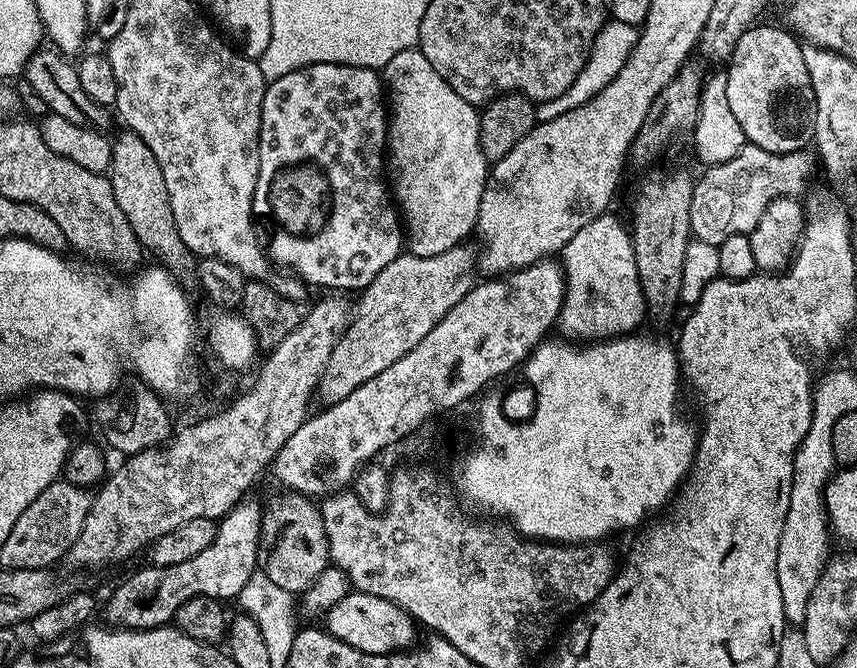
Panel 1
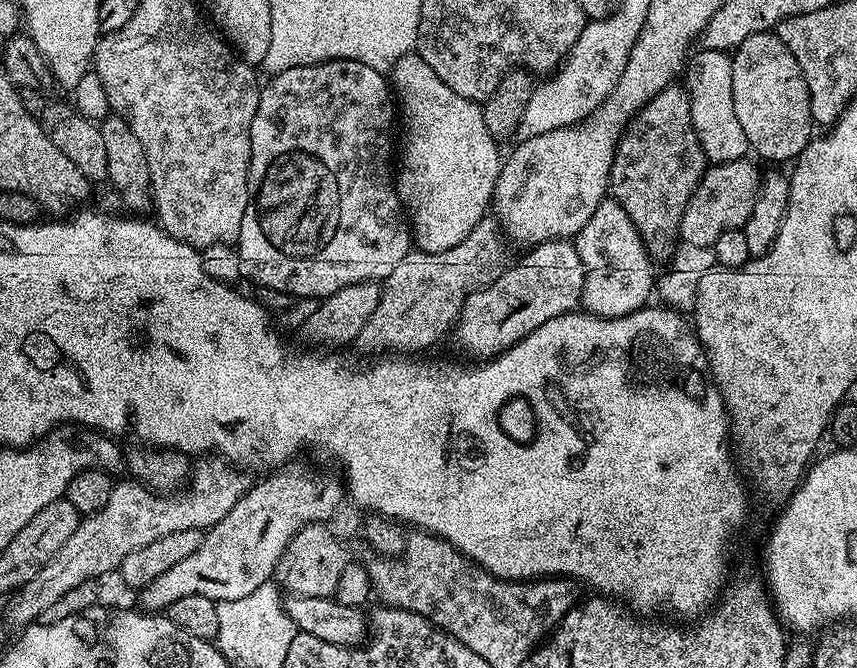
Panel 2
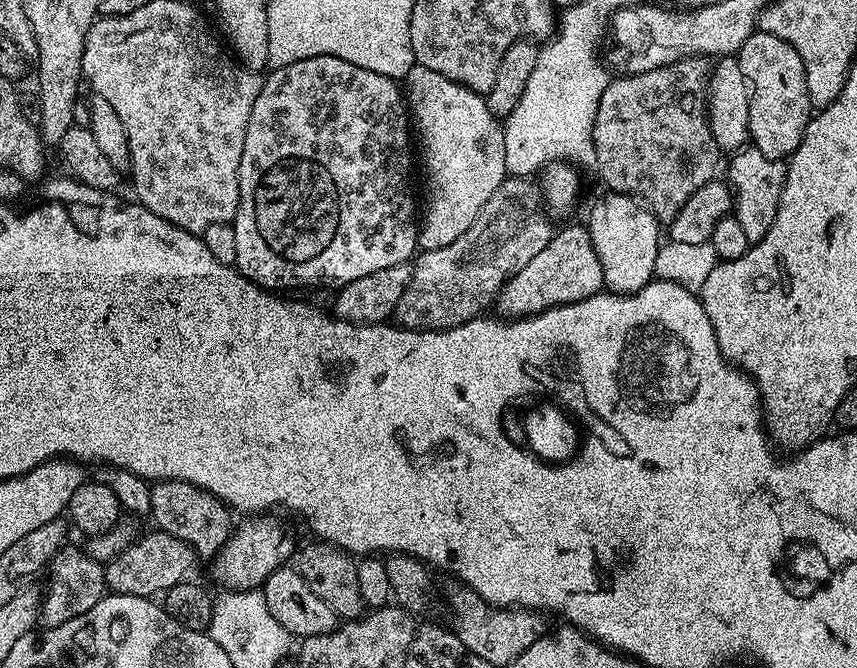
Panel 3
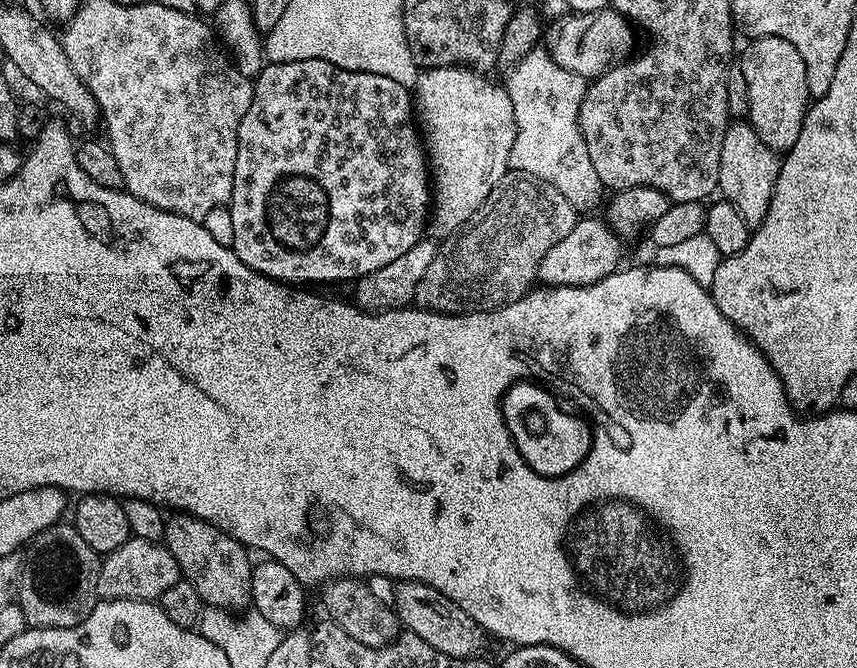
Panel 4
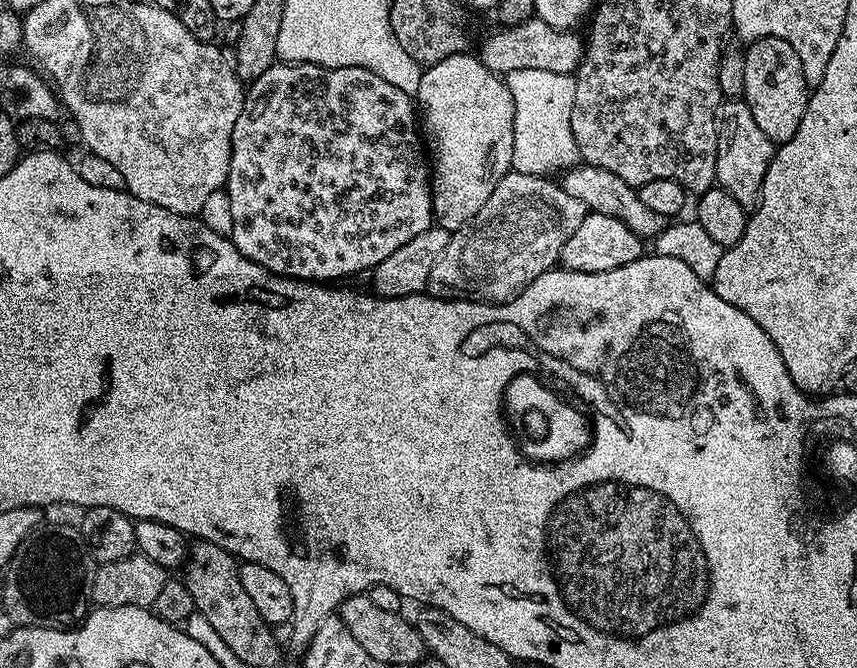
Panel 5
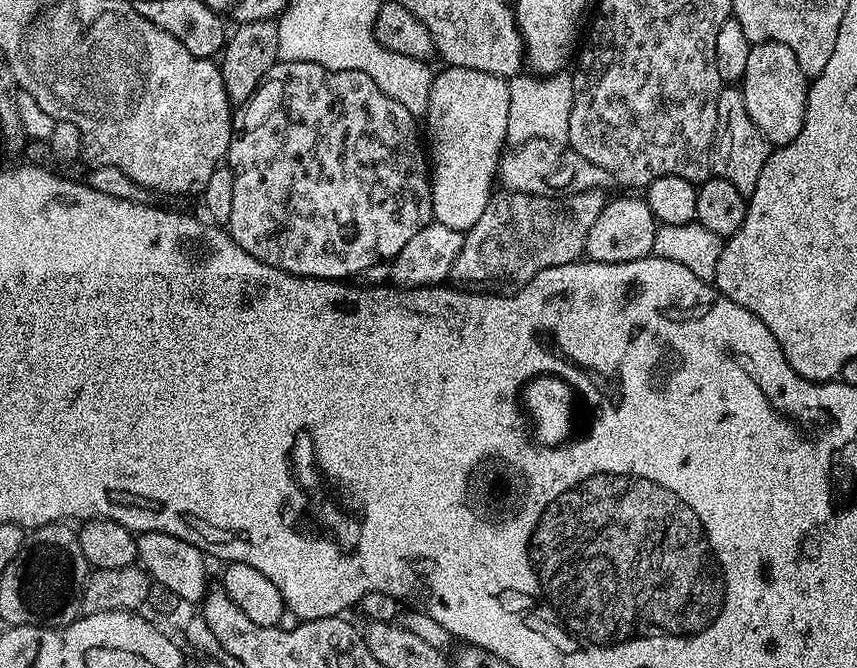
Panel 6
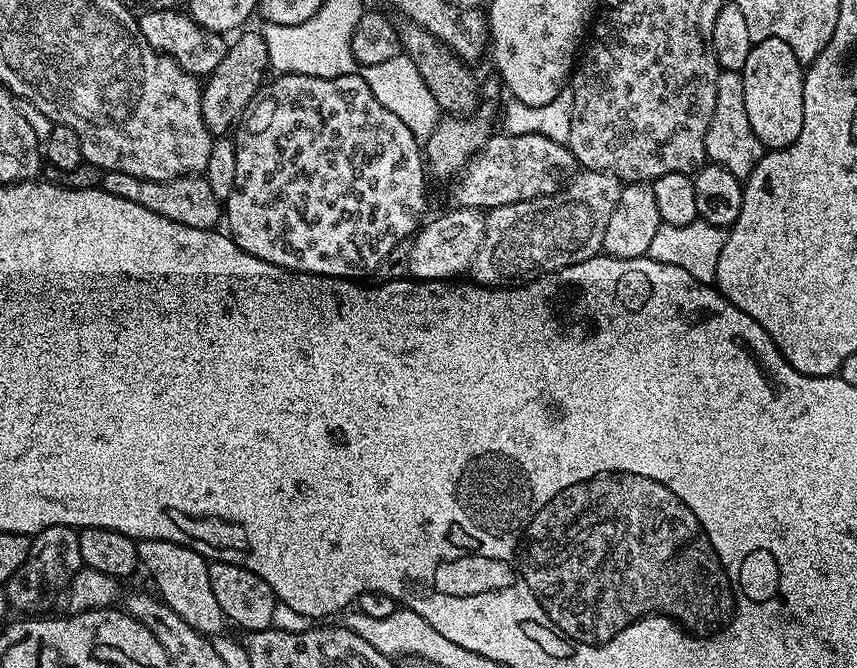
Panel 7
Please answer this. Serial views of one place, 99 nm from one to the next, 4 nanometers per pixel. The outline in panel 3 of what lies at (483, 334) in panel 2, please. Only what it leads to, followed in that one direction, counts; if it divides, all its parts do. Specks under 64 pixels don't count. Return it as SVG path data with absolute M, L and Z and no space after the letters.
M583 223L572 224L569 228L557 231L546 242L546 247L535 258L530 258L522 270L513 272L502 286L497 296L494 308L497 315L510 320L521 320L523 316L537 316L551 308L557 308L563 304L582 302L591 296L597 296L605 287L604 275L602 274L602 262L598 262L598 254L594 254L594 242L590 242L590 234Z

